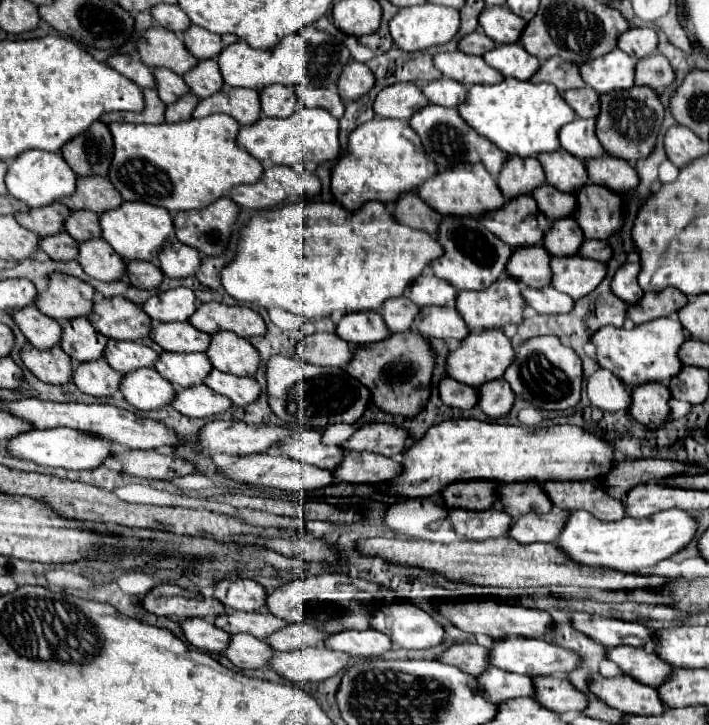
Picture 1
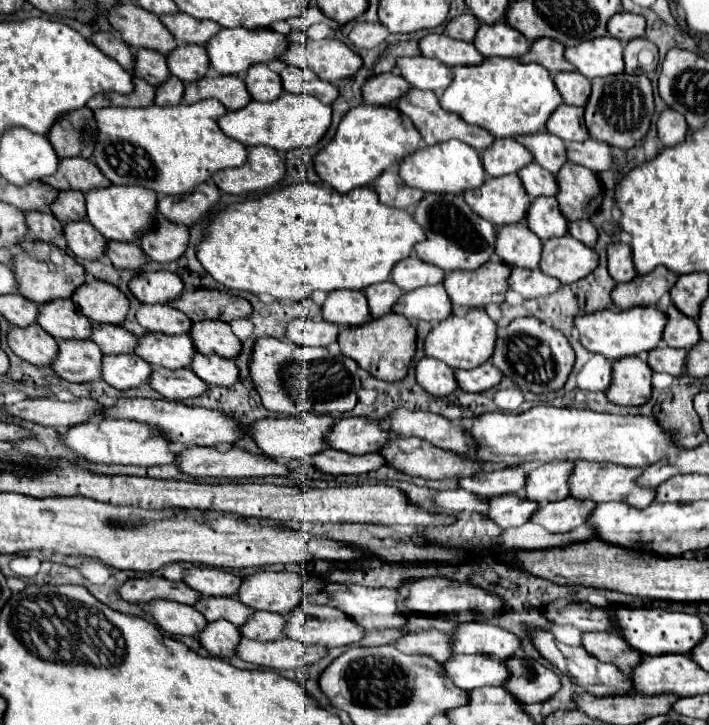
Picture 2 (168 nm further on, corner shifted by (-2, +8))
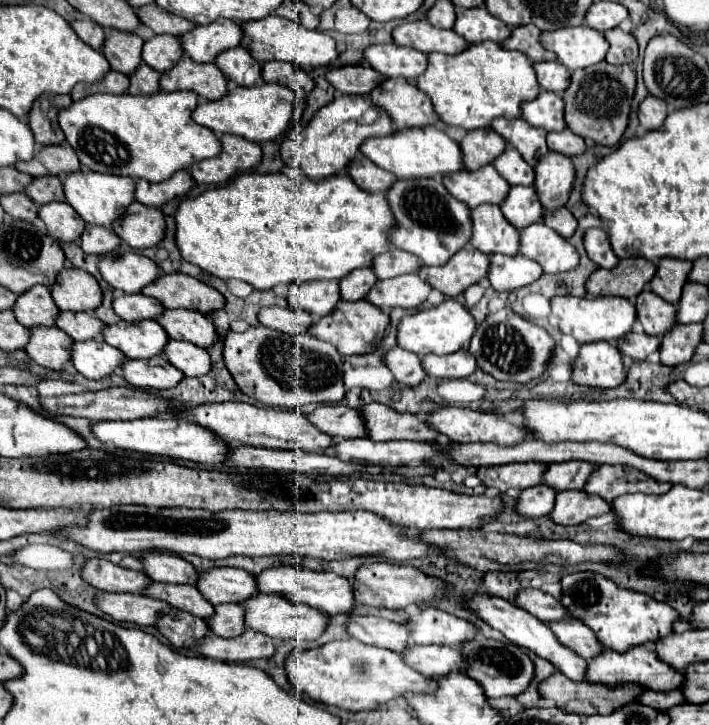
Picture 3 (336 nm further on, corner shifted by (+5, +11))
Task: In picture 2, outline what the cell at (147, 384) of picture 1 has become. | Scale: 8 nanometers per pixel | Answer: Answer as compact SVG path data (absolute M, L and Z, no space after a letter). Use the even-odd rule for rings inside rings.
M104 355L102 357L102 381L116 389L132 389L148 381L152 367L138 355Z

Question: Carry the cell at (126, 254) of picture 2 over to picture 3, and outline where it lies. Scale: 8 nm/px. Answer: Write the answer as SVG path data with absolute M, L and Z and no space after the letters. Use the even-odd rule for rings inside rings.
M87 224L79 246L83 248L85 254L105 256L109 252L115 252L121 246L121 238L111 228L93 228Z

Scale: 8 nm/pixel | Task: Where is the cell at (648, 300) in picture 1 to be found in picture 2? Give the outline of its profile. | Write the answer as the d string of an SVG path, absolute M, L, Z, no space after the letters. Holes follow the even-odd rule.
M656 267L656 271L648 275L638 275L628 283L618 283L610 297L618 309L632 309L636 305L656 305L664 293L672 289L676 283L676 275L666 267Z

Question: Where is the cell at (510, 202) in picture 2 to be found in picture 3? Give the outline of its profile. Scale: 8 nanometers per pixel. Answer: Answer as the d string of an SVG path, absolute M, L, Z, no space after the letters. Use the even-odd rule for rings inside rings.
M483 166L475 172L455 172L453 176L445 176L443 184L457 200L465 202L469 208L477 208L481 204L501 206L505 194L511 188L509 182L493 166Z

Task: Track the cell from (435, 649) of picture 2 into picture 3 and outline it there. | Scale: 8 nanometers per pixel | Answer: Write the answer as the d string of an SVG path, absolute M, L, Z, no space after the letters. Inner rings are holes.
M351 616L347 632L363 644L389 648L395 652L405 652L409 646L409 632L405 632L403 624L395 624L377 616Z

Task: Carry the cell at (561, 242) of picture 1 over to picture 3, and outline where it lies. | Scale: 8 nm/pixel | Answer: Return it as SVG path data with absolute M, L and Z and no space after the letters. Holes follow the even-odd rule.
M511 186L511 192L501 204L503 216L515 226L525 228L535 222L543 222L543 208L537 200L537 192L531 186Z

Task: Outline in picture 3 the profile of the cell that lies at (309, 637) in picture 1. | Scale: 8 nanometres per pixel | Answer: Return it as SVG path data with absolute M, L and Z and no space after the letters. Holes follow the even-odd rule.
M219 604L215 606L215 616L209 620L209 628L213 634L223 638L235 638L245 632L245 612L241 612L241 604Z

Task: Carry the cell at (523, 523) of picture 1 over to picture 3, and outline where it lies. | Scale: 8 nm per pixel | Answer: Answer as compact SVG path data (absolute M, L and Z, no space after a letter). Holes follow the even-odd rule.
M565 490L557 492L555 506L549 518L561 526L573 526L573 524L583 524L587 518L601 516L607 512L611 512L611 504L605 502L603 498L595 494L589 496L583 490Z

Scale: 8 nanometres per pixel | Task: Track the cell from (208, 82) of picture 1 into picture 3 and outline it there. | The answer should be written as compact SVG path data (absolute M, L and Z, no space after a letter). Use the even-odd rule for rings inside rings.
M171 34L153 36L143 46L143 62L157 72L169 72L169 68L173 68L183 56L185 52L181 48L179 38Z

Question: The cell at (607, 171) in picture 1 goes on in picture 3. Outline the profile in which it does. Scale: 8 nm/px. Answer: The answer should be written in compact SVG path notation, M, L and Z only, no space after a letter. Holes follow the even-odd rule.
M565 128L563 132L549 132L547 146L549 146L549 150L565 154L565 156L579 156L587 148L585 140L581 136L577 136L575 132L571 132L569 128Z

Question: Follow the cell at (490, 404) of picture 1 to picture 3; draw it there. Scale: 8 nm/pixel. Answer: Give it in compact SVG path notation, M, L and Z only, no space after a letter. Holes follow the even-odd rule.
M463 348L449 356L423 356L423 368L429 376L459 380L469 378L477 370L477 360L467 348Z

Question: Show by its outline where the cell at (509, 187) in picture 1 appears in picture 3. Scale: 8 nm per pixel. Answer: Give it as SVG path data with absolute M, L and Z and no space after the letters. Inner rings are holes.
M481 128L469 132L461 142L463 162L467 170L479 170L487 164L493 164L493 160L507 148L505 138L497 134L491 128Z

